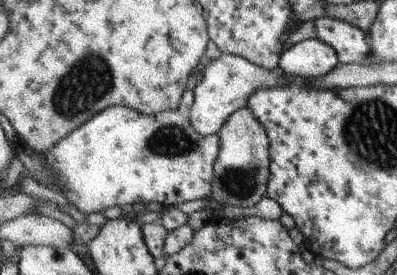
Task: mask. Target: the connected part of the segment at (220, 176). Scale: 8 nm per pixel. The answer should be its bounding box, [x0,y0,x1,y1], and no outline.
[208,106,271,207]

